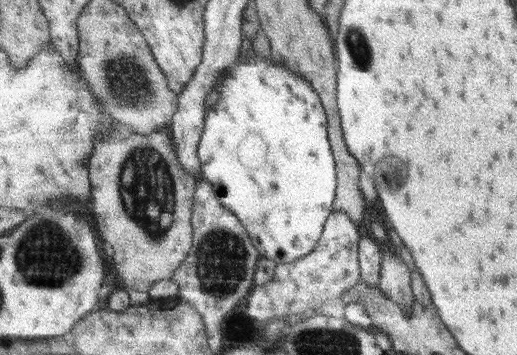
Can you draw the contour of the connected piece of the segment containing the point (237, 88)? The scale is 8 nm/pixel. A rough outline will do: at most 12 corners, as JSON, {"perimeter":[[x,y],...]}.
{"perimeter":[[271,56],[219,79],[201,178],[278,265],[333,213],[313,83]]}

